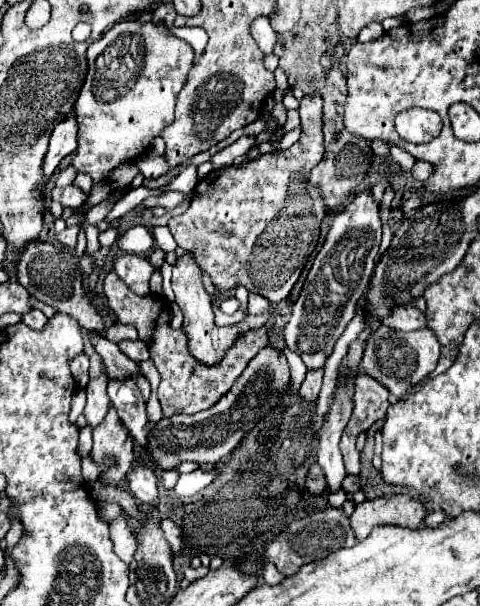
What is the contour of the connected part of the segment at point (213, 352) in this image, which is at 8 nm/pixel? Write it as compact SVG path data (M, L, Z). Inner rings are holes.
M184 254L176 266L172 268L172 290L174 290L174 302L180 306L182 314L184 314L184 322L182 328L188 336L188 350L192 354L192 358L202 364L202 366L216 366L220 364L220 360L226 356L226 352L234 346L238 334L240 334L240 326L226 326L226 328L218 328L214 324L214 314L212 314L212 300L208 296L208 292L202 286L202 278L200 278L200 268L196 266L196 262L192 260L192 254Z

